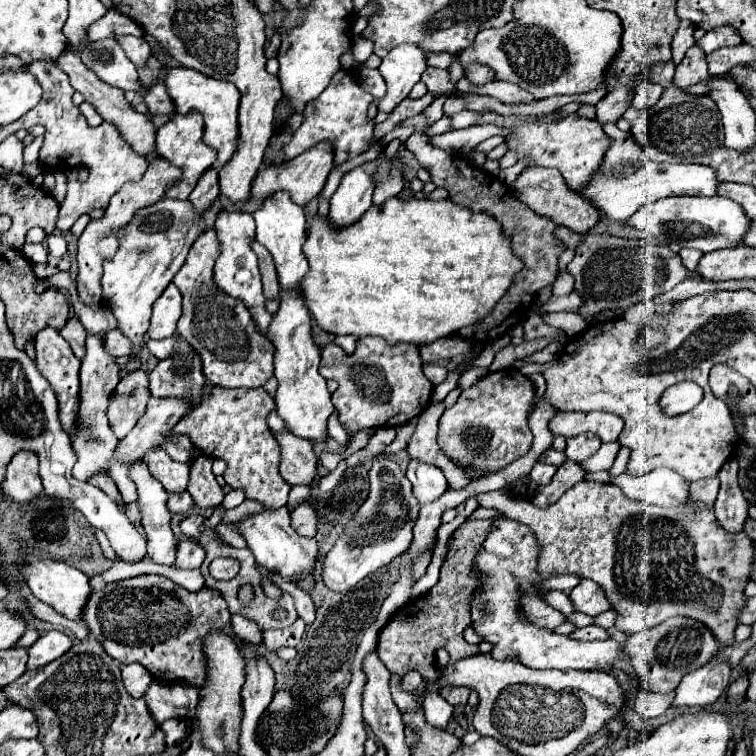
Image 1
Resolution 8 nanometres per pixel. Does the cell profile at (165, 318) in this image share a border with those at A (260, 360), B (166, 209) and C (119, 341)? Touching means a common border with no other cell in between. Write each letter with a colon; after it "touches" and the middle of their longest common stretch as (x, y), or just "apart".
A: touches (181, 305)
B: touches (153, 303)
C: apart

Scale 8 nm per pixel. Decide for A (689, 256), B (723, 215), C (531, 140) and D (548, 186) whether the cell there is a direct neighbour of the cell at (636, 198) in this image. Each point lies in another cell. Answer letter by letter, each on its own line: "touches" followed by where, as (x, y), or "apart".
A: apart
B: touches (679, 194)
C: touches (601, 161)
D: touches (589, 201)

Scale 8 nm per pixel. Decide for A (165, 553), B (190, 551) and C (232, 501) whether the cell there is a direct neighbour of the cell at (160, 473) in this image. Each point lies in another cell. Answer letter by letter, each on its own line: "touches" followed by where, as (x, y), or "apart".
A: touches (155, 477)
B: apart
C: apart

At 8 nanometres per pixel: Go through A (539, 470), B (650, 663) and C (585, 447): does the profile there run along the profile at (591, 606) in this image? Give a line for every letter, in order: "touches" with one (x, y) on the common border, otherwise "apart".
A: apart
B: apart
C: apart

